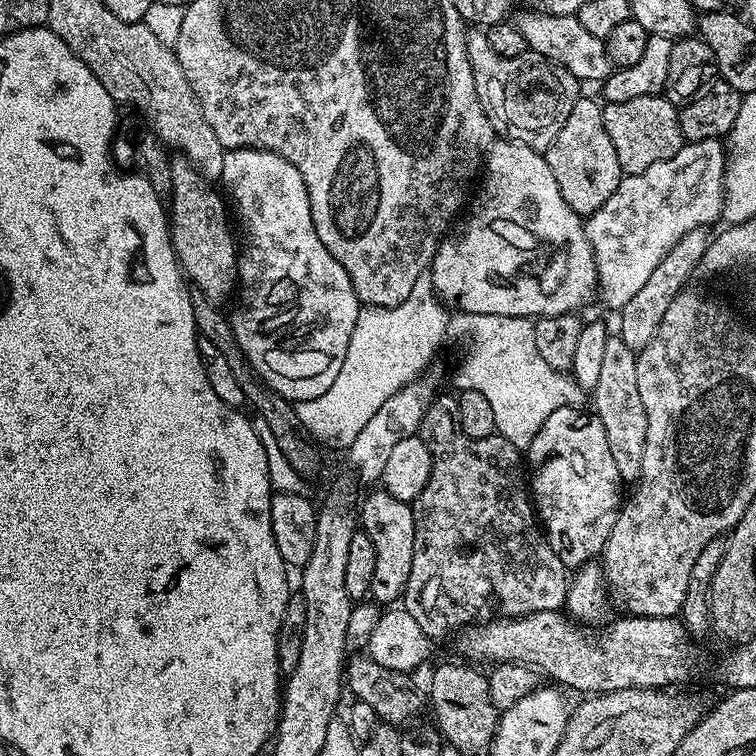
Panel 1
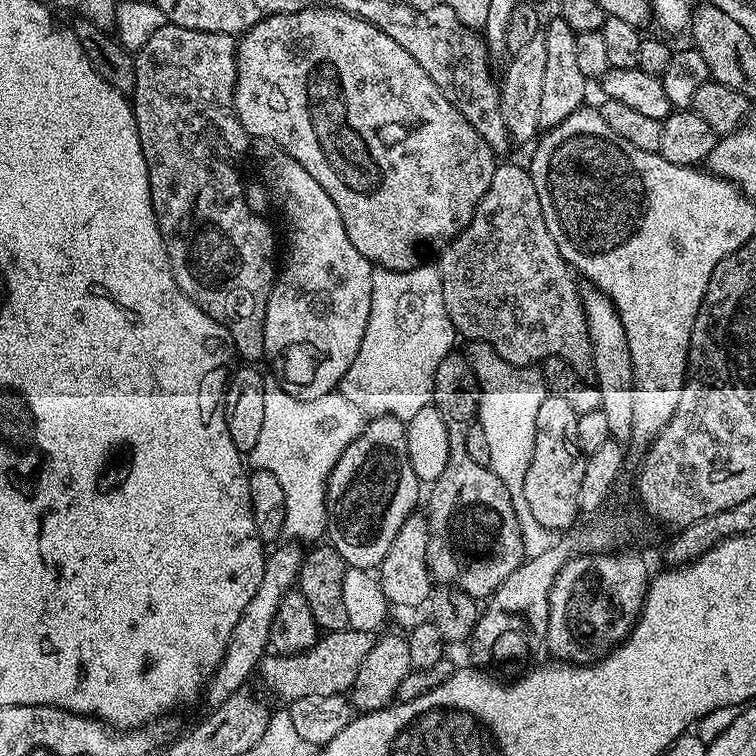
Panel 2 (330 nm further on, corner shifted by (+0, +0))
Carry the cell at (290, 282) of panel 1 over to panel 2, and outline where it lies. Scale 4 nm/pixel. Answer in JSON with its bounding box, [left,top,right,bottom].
[247,142,374,400]

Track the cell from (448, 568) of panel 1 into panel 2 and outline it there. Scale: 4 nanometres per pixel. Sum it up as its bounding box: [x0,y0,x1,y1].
[426,350,526,602]

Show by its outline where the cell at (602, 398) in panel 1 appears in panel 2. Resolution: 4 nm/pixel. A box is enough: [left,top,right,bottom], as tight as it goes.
[438,163,593,379]

